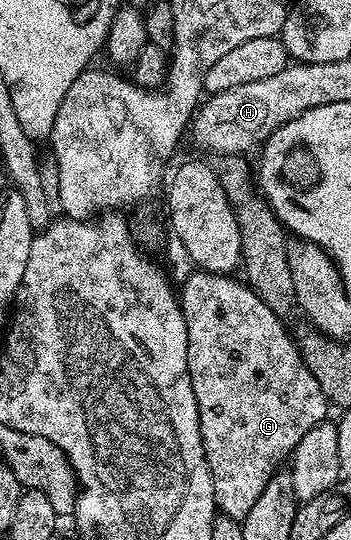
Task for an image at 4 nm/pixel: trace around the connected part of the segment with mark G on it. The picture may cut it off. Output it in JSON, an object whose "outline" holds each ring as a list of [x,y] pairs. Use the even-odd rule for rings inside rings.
{"outline":[[[194,271],[194,274],[183,283],[182,289],[180,285],[180,304],[188,331],[188,371],[190,372],[192,391],[196,395],[202,446],[206,452],[206,462],[210,465],[210,474],[214,477],[214,504],[221,516],[223,513],[224,516],[231,517],[235,523],[238,523],[246,518],[248,511],[252,511],[252,507],[258,502],[262,492],[266,490],[267,485],[271,484],[270,472],[273,471],[274,464],[282,460],[285,462],[293,454],[304,434],[312,426],[319,425],[322,421],[327,420],[328,402],[326,396],[320,391],[320,383],[316,383],[312,371],[305,366],[295,338],[293,336],[290,338],[289,331],[282,326],[283,318],[274,313],[272,307],[268,307],[268,303],[261,301],[249,285],[243,283],[239,278],[238,282],[236,278],[237,276],[224,273]]]}

